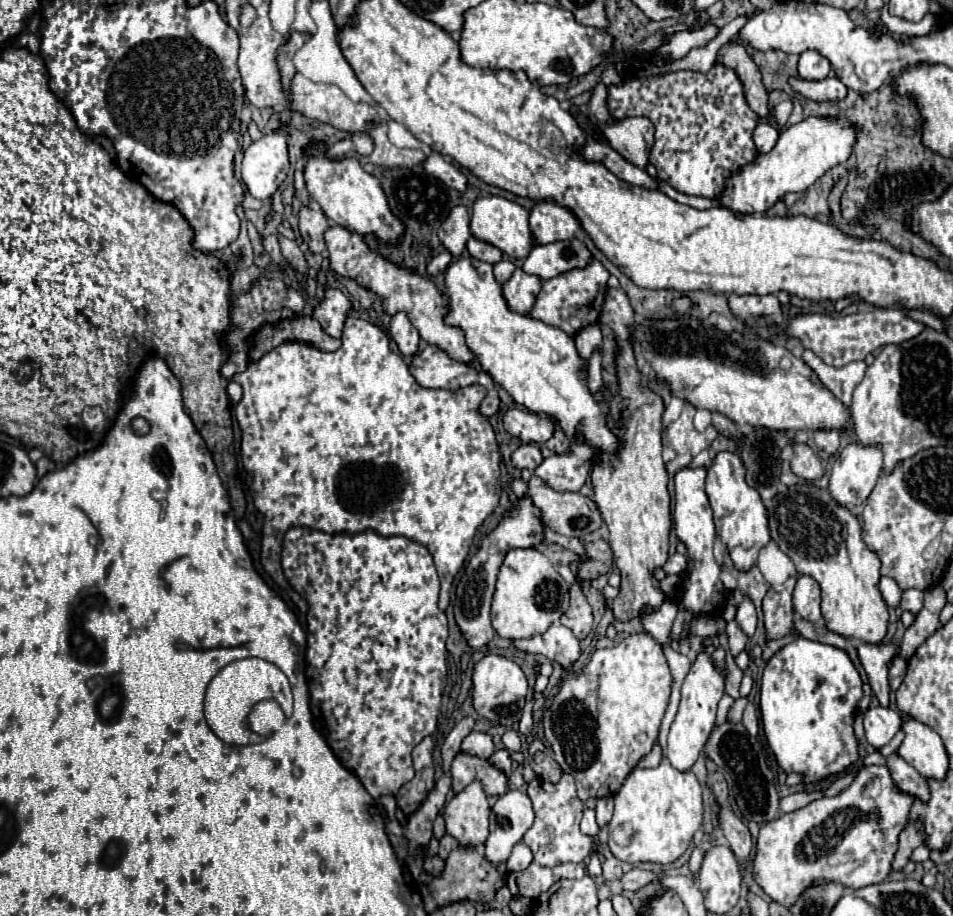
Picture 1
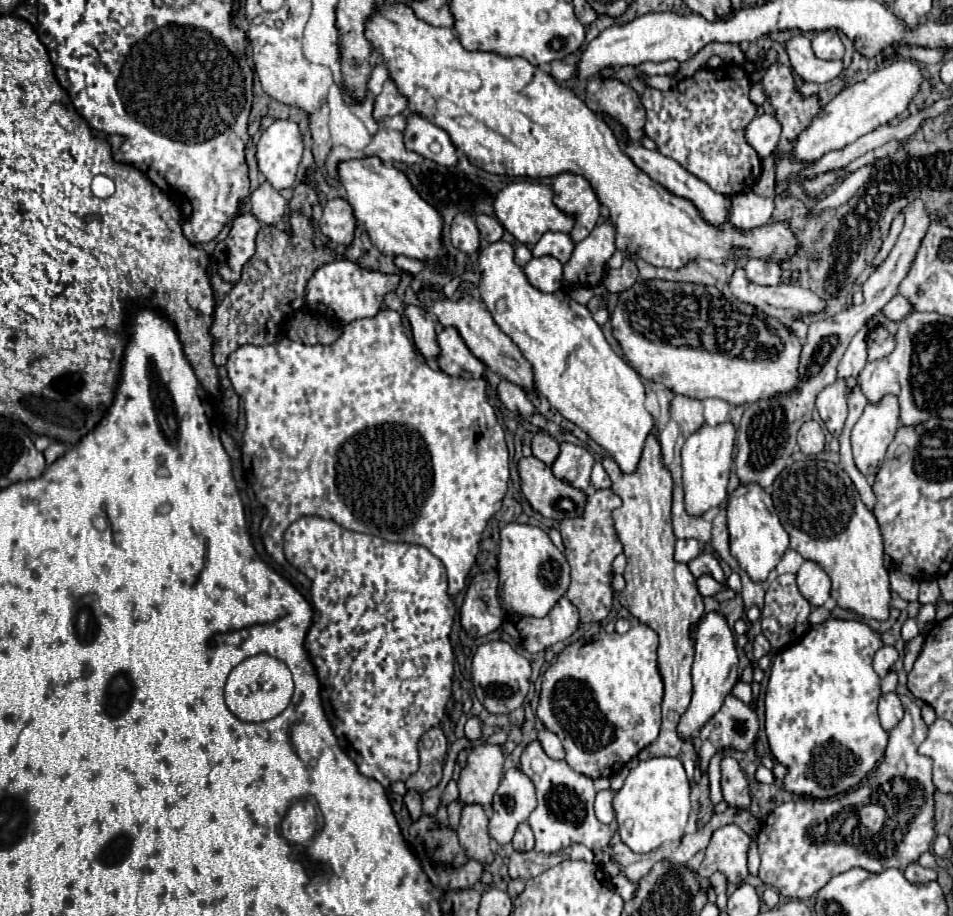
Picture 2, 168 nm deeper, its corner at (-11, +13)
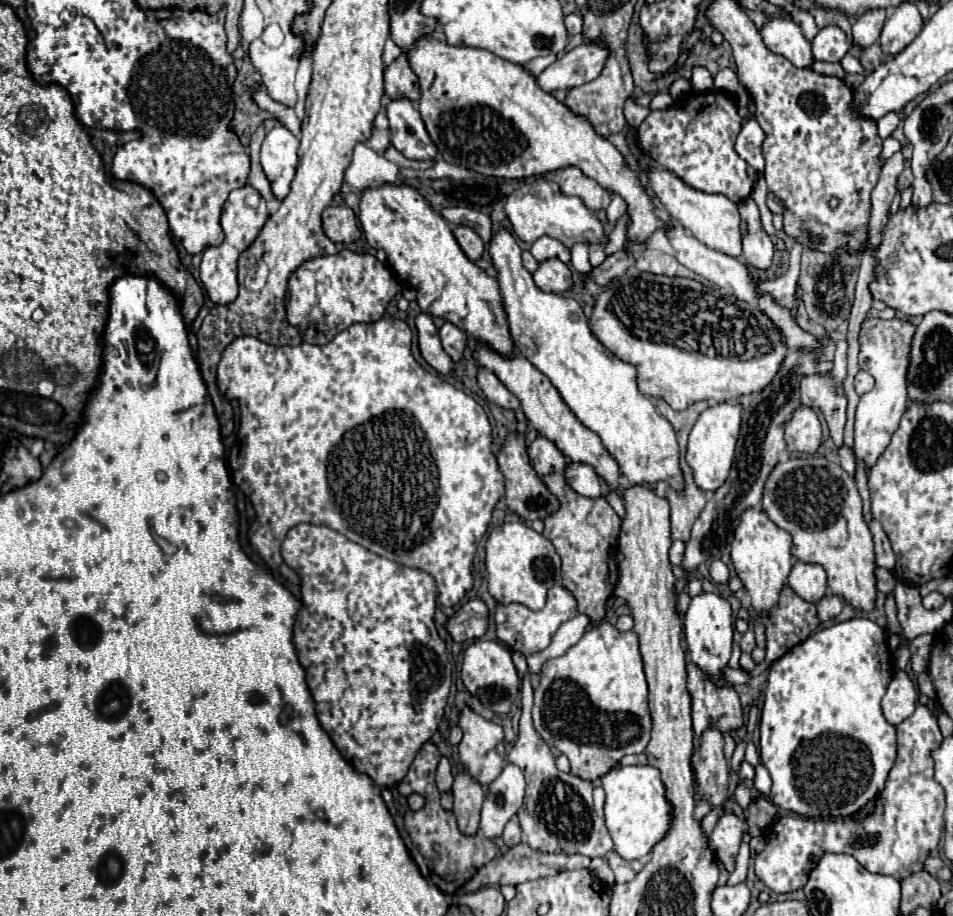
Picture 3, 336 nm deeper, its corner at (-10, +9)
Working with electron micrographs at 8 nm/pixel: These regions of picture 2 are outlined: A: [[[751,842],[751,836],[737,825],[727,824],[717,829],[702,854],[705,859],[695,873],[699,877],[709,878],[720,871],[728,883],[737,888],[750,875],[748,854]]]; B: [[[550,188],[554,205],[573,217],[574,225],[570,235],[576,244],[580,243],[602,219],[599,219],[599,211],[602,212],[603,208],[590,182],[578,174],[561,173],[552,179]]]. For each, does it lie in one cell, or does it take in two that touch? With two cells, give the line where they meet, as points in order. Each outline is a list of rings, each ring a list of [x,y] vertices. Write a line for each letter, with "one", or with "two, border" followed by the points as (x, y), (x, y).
A: one
B: one

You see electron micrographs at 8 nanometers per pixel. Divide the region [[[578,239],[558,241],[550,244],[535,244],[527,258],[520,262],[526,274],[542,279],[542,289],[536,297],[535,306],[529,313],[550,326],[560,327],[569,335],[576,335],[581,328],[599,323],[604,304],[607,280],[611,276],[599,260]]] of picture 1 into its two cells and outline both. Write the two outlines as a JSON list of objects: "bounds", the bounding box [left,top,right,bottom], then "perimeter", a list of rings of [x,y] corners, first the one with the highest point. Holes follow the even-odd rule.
[{"bounds":[519,239,593,280],"perimeter":[[[578,239],[535,244],[519,265],[526,274],[549,280],[574,268],[584,268],[593,257],[586,247]]]},{"bounds":[529,258,611,335],"perimeter":[[[592,258],[584,268],[574,268],[569,272],[557,274],[549,280],[543,280],[542,289],[540,289],[535,306],[532,307],[529,315],[550,326],[560,327],[569,335],[576,335],[581,328],[599,323],[609,276],[611,274],[608,269],[599,260]]]}]

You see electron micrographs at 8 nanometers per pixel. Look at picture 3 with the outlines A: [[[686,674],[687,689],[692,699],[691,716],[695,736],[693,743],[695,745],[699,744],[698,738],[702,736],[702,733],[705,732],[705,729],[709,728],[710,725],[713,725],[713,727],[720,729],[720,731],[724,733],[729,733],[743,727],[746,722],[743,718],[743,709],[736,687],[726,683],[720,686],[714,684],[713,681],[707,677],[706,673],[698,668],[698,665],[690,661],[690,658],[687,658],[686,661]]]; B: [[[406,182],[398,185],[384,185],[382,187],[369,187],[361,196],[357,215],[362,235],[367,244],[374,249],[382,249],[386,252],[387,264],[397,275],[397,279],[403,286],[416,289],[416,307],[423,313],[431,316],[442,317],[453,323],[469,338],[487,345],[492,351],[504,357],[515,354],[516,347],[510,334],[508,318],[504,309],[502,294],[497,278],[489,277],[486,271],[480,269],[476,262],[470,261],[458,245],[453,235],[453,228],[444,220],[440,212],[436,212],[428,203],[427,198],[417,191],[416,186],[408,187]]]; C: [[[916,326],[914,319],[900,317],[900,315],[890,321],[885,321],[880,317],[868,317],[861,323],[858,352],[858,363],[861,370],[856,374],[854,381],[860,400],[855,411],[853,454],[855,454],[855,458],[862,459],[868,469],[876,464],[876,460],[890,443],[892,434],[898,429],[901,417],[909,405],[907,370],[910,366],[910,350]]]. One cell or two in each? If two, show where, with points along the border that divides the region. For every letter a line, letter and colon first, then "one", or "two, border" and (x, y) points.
A: one
B: one
C: two, border (861, 370), (867, 372), (873, 378), (874, 384), (870, 390), (867, 390), (860, 396)

